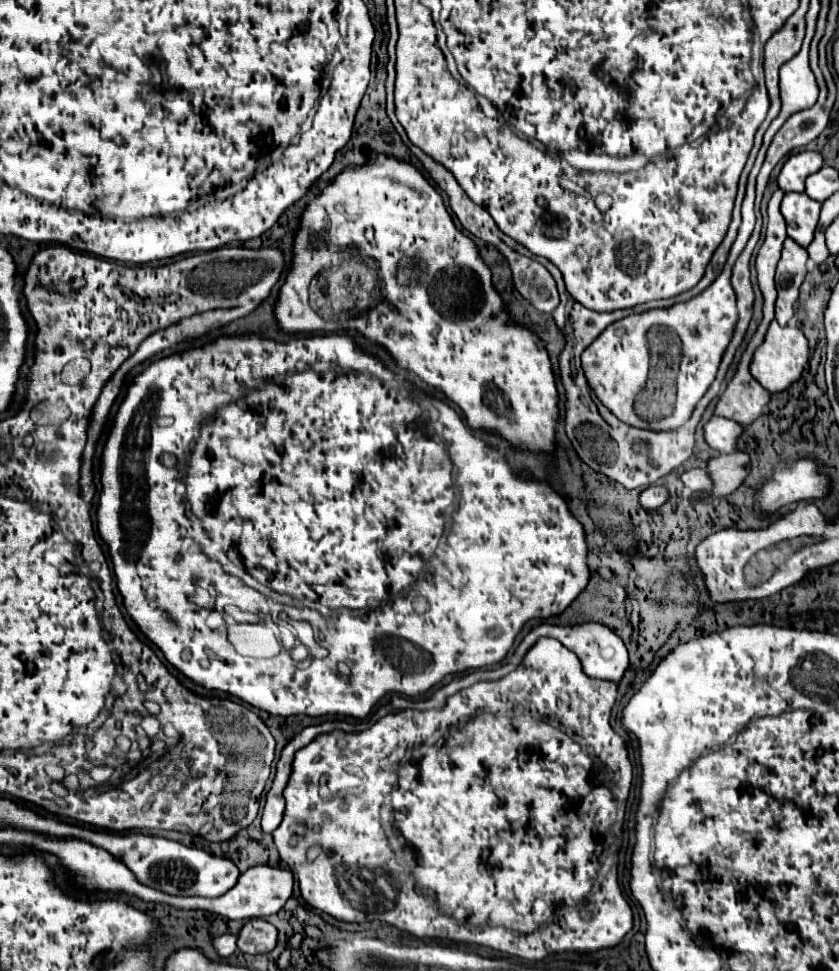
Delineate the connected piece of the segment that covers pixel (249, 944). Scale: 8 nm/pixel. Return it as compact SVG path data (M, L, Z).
M264 919L248 921L238 933L238 949L242 953L250 955L270 953L276 947L276 943L278 943L278 929Z

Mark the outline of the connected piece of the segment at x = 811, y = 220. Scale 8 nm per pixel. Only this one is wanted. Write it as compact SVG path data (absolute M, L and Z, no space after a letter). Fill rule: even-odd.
M786 193L782 199L782 215L786 219L788 237L792 237L802 247L812 243L818 213L820 203L810 199L806 193Z

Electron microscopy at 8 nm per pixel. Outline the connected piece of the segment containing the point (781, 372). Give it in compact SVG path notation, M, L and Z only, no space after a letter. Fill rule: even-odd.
M772 321L764 343L754 353L750 373L770 393L778 393L778 391L788 389L792 383L796 383L802 377L808 359L810 359L810 345L808 345L808 339L804 337L802 329L798 329L798 327L780 327L776 321Z

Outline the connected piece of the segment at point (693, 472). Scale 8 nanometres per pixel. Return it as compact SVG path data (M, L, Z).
M688 469L680 477L684 481L686 491L702 491L710 489L710 477L706 477L706 469Z

